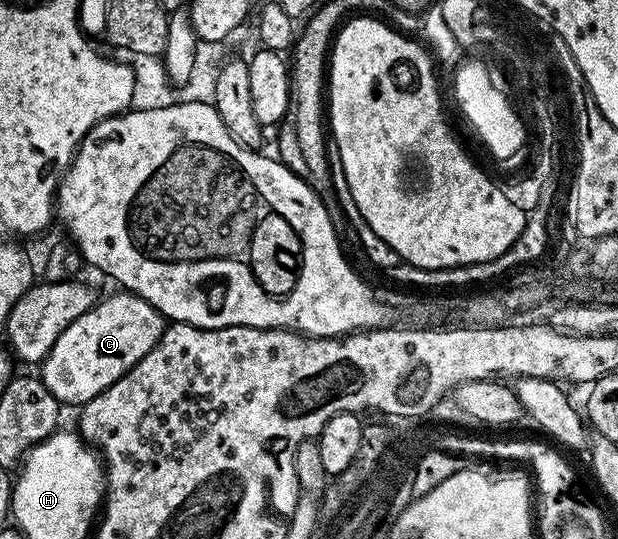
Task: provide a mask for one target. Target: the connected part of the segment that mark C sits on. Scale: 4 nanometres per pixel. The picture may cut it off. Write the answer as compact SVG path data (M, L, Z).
M115 291L112 297L98 302L95 308L85 311L81 319L69 323L65 331L51 343L49 355L41 362L41 380L45 387L64 406L82 407L89 399L101 395L121 375L125 375L161 339L165 319L135 293Z

